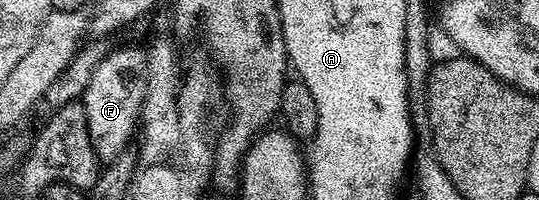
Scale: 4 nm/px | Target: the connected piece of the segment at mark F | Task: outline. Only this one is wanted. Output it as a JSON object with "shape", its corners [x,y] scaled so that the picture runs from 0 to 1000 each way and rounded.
{"shape":[[[223,230],[217,250],[202,245],[167,385],[160,425],[152,505],[160,570],[160,640],[165,660],[167,720],[180,795],[187,815],[210,810],[219,775],[239,745],[237,705],[247,705],[249,665],[256,640],[260,540],[267,515],[267,420],[271,405],[271,270],[252,230]]]}

